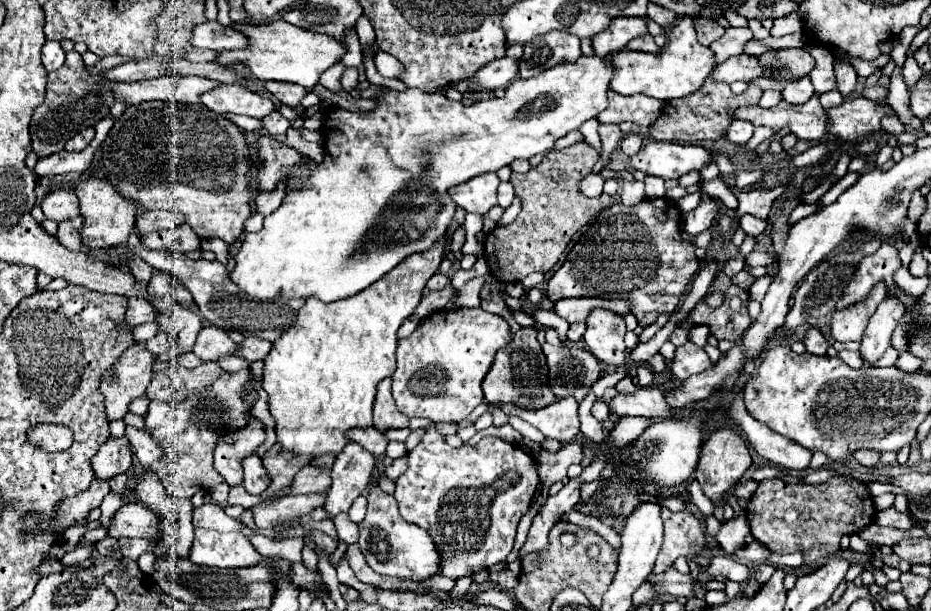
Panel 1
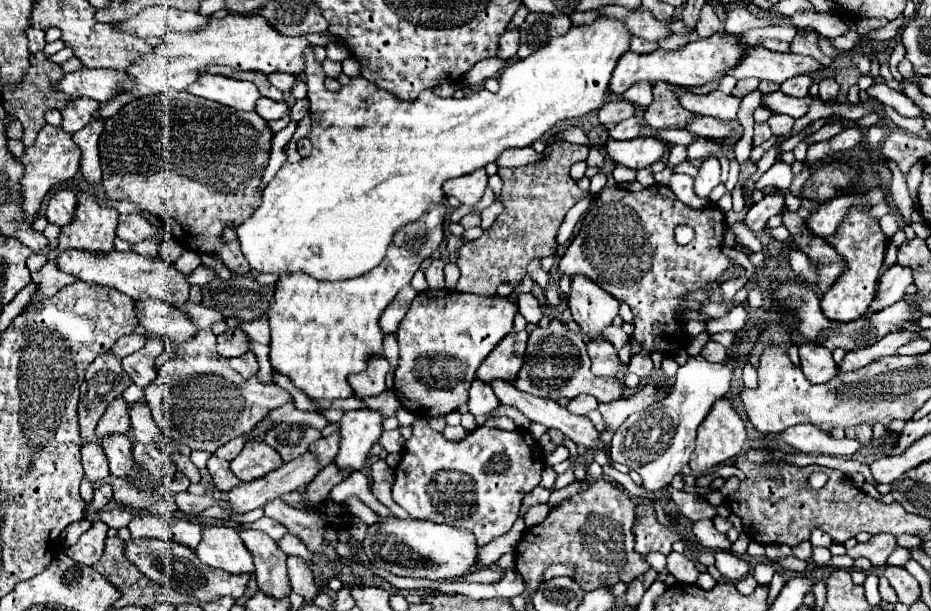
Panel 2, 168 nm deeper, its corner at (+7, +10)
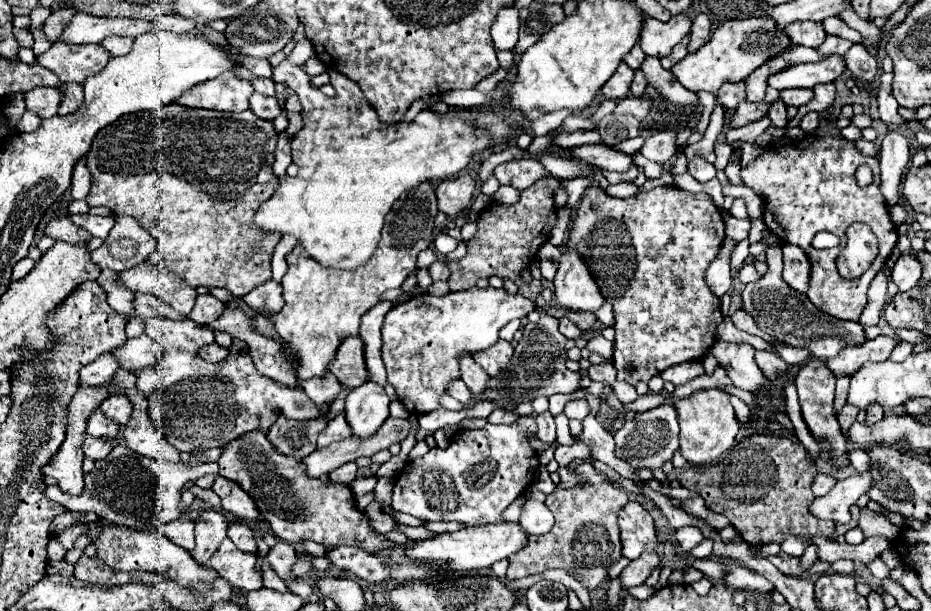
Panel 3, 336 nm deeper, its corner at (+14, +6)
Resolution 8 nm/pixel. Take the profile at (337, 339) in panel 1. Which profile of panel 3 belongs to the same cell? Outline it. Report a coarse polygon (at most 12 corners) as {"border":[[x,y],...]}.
{"border":[[432,184],[386,216],[376,256],[328,272],[286,256],[266,314],[298,380],[324,378],[342,340],[434,240]]}

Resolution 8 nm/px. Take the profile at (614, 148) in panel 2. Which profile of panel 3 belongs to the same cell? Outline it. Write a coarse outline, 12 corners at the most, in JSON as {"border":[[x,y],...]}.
{"border":[[584,144],[574,156],[586,164],[626,172],[632,154],[606,144]]}

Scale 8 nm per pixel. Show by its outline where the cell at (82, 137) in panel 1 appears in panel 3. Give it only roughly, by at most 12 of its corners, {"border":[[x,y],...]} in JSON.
{"border":[[62,84],[66,96],[58,114],[68,116],[84,104],[80,84]]}

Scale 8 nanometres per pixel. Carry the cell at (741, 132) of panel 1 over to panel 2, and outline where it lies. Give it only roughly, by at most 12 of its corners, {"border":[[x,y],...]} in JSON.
{"border":[[711,116],[685,126],[693,136],[729,136],[741,132],[737,120],[723,124]]}

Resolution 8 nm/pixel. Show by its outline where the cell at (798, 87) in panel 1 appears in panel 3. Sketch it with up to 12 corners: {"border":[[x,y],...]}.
{"border":[[790,88],[780,92],[784,104],[804,106],[812,100],[810,88]]}

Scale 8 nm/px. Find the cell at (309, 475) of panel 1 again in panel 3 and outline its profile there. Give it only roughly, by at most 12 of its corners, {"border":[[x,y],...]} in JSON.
{"border":[[344,414],[330,420],[318,436],[318,448],[344,440],[350,428]]}

